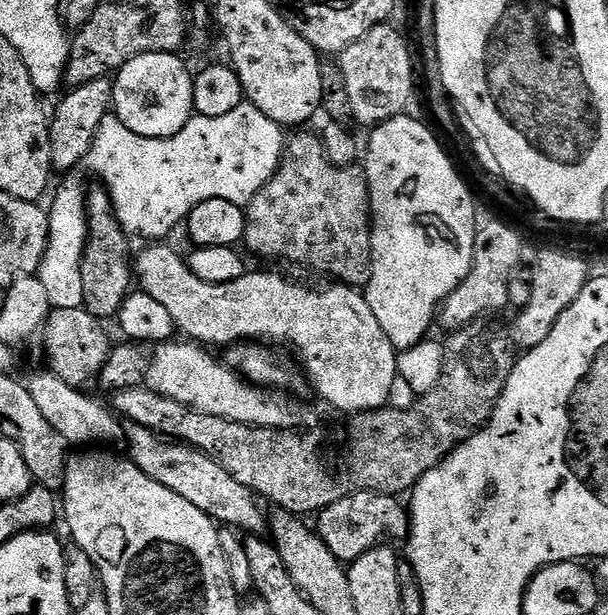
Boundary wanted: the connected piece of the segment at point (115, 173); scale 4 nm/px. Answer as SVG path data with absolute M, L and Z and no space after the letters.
M247 103L234 107L230 115L193 115L186 127L173 137L143 137L127 129L114 115L109 115L102 119L97 129L86 166L107 189L118 223L128 237L141 237L144 243L156 243L168 239L175 225L183 226L190 211L194 211L198 203L206 203L206 199L226 199L235 205L247 206L278 171L286 144L284 133L274 119L266 119L258 107Z

